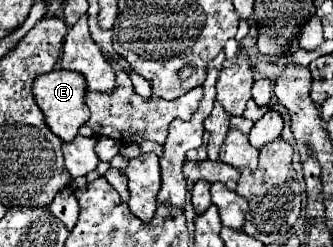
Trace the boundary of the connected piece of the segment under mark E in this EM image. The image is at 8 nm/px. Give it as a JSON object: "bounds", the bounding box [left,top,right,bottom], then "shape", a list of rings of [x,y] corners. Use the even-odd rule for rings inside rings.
{"bounds":[32,70,88,142],"shape":[[[52,70],[48,74],[42,74],[34,80],[32,86],[32,94],[36,104],[40,106],[40,110],[44,112],[46,124],[50,126],[50,130],[62,138],[62,142],[70,142],[74,140],[74,136],[78,134],[78,128],[82,124],[88,122],[88,106],[84,104],[84,96],[86,96],[86,84],[84,84],[84,76],[80,76],[78,72],[70,72],[70,70]]]}

